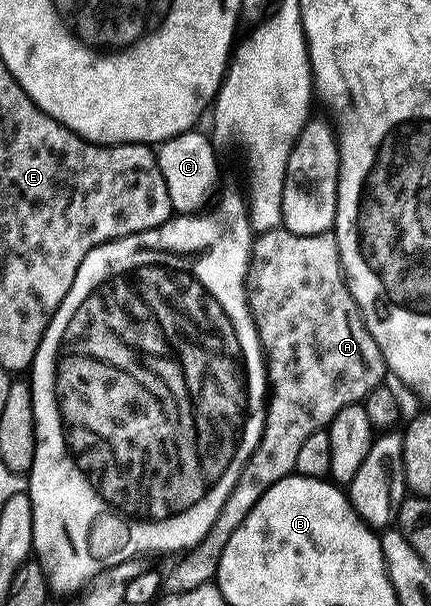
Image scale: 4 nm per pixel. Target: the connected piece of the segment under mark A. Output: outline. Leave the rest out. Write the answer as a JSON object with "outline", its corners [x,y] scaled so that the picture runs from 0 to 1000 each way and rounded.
{"outline":[[[652,375],[601,386],[601,389],[592,393],[585,409],[575,500],[585,512],[585,523],[594,530],[594,545],[603,554],[603,571],[613,574],[613,594],[622,611],[626,653],[622,657],[622,683],[613,693],[613,716],[608,718],[608,724],[599,731],[599,738],[580,751],[580,757],[571,764],[561,784],[555,785],[543,810],[527,820],[524,830],[510,840],[510,847],[501,851],[499,861],[490,866],[490,873],[483,878],[501,880],[501,873],[520,873],[520,880],[529,880],[529,884],[541,883],[543,876],[568,860],[571,850],[578,848],[578,843],[587,840],[599,823],[615,815],[626,802],[640,795],[650,795],[659,787],[673,787],[687,781],[691,744],[701,738],[705,726],[719,718],[729,718],[729,711],[759,708],[761,703],[770,700],[770,693],[784,685],[784,678],[794,678],[794,672],[842,663],[854,649],[877,640],[893,627],[891,622],[896,622],[896,604],[886,579],[877,573],[877,566],[868,566],[868,553],[858,553],[858,546],[845,531],[845,521],[835,518],[831,500],[821,493],[817,482],[807,479],[807,467],[798,455],[798,442],[789,432],[789,416],[784,414],[777,383],[763,381],[740,384],[738,388],[682,388],[668,378]]]}

